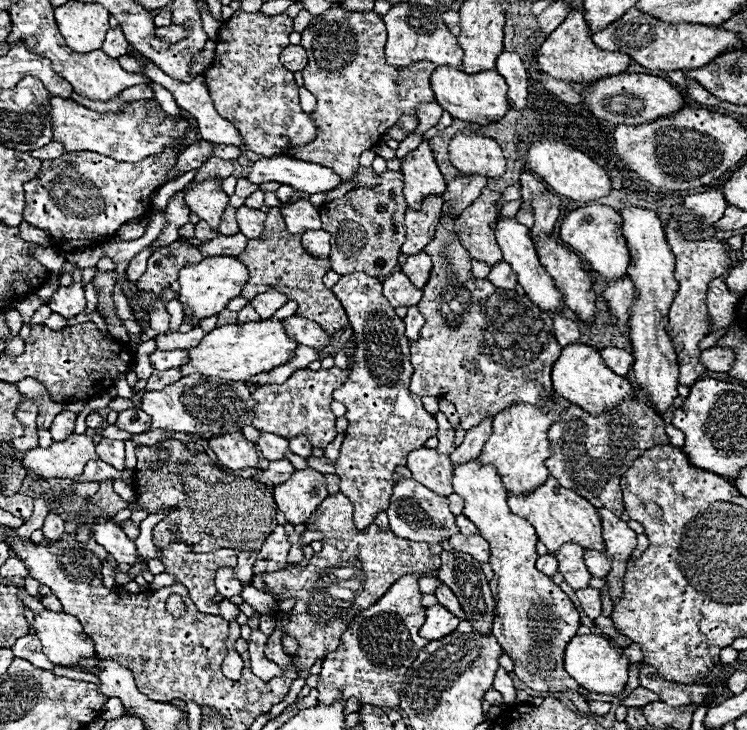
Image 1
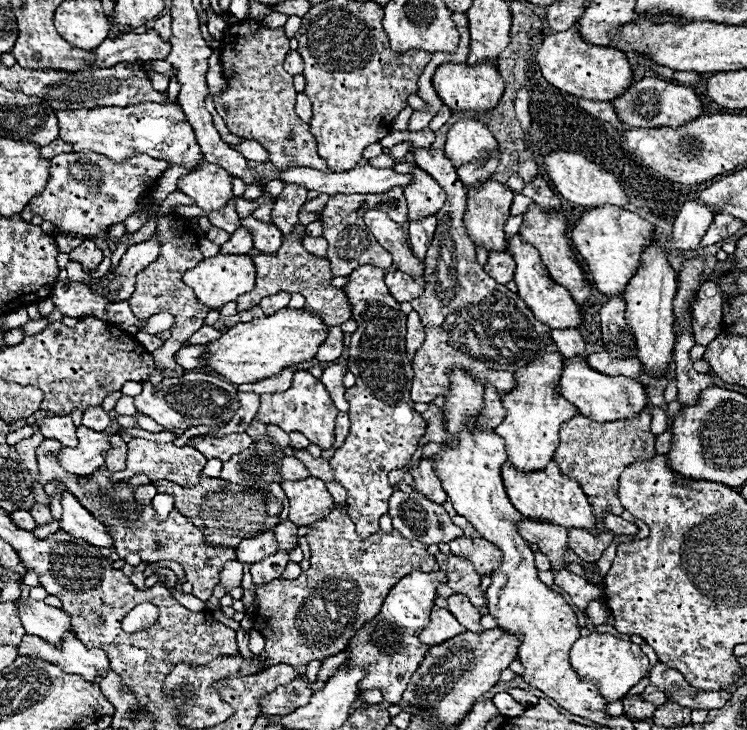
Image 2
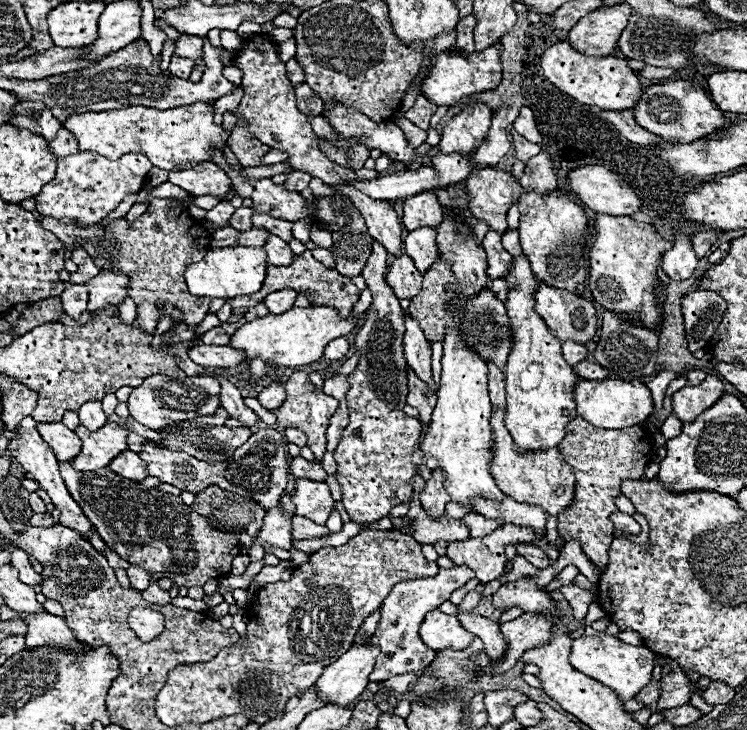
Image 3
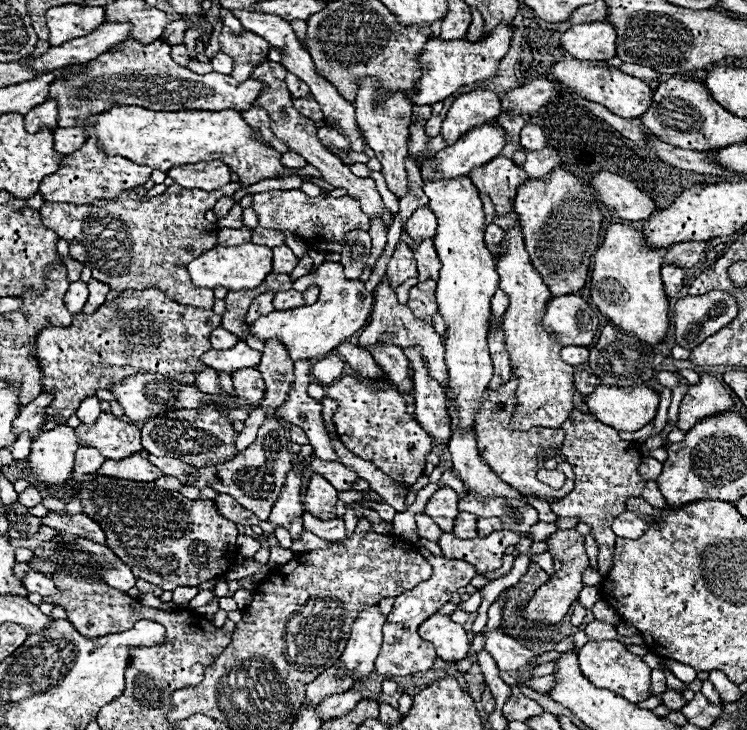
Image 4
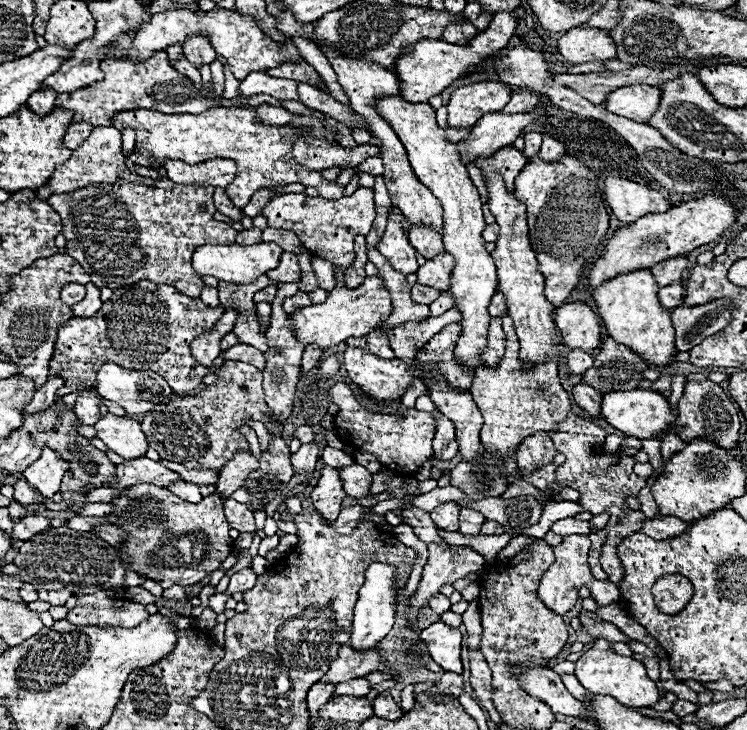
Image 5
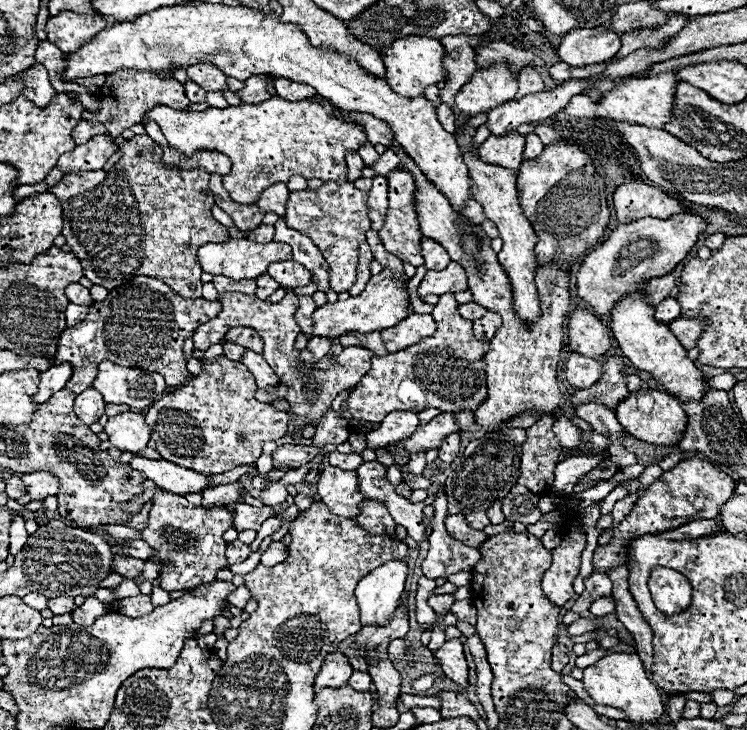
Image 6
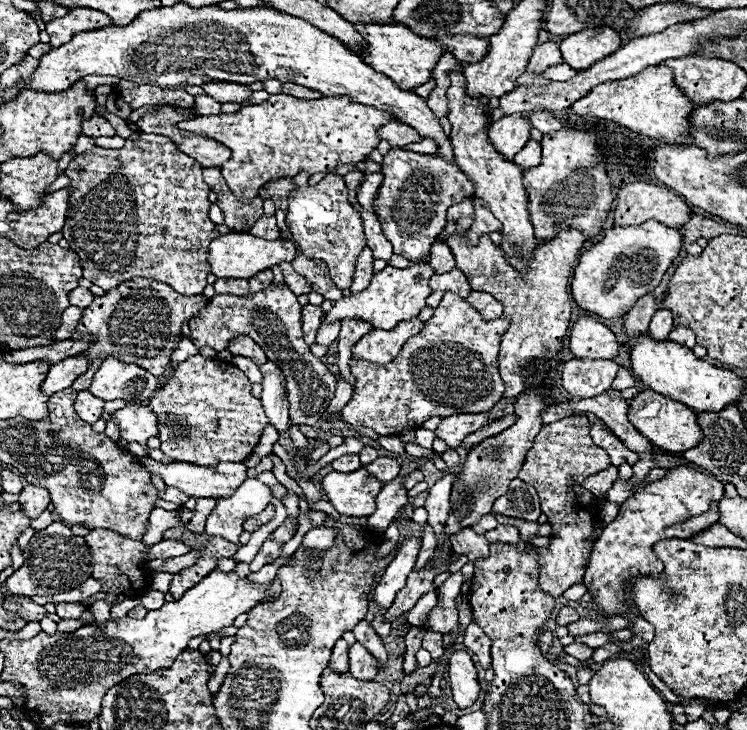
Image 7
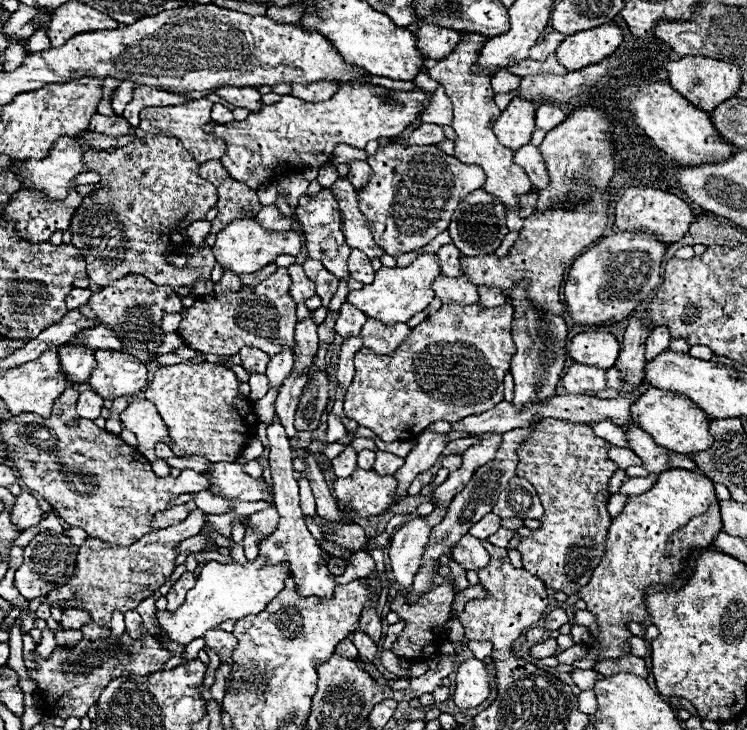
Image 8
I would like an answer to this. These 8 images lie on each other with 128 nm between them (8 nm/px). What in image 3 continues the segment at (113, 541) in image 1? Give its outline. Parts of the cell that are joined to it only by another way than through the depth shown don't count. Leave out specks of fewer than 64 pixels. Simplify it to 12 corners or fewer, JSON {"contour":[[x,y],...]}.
{"contour":[[26,416],[10,436],[14,460],[40,482],[60,522],[94,534],[66,490],[50,446]]}

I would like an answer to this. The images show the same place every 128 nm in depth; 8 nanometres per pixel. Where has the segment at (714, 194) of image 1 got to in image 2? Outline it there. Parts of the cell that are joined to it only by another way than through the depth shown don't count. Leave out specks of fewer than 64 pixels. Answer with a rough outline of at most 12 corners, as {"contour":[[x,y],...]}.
{"contour":[[686,202],[674,220],[674,248],[696,250],[714,212]]}

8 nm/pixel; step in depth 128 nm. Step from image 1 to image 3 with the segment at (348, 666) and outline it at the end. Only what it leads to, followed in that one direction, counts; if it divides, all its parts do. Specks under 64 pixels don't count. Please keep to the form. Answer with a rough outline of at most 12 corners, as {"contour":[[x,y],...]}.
{"contour":[[468,566],[396,584],[382,604],[370,682],[424,670],[424,616],[462,588]]}

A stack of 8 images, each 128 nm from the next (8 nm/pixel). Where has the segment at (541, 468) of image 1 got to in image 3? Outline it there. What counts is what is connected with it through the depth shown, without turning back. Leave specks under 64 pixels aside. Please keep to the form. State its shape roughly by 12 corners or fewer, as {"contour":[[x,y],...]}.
{"contour":[[516,256],[504,426],[518,452],[550,450],[576,416],[576,374],[534,312]]}

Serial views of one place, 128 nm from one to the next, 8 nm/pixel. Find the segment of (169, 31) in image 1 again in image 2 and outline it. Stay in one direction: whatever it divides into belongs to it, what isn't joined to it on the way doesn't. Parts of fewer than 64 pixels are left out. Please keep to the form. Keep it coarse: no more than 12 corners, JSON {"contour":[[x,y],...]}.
{"contour":[[156,30],[106,38],[96,68],[160,60],[170,44]]}

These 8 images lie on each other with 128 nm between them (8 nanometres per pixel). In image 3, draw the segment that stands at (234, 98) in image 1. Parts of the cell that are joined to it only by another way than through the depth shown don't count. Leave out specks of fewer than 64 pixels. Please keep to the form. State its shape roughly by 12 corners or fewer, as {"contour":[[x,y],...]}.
{"contour":[[274,40],[234,54],[242,102],[230,112],[292,170],[326,184],[356,180],[332,164],[296,108]]}

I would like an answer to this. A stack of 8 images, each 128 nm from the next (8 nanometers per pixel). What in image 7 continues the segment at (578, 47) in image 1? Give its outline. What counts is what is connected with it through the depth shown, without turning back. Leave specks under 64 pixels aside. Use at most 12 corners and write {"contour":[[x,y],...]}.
{"contour":[[668,66],[600,84],[570,110],[692,144]]}

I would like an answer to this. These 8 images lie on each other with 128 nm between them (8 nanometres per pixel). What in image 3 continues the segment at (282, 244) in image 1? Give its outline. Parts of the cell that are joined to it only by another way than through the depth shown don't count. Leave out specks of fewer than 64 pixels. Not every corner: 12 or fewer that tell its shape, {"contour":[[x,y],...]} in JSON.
{"contour":[[312,250],[288,266],[266,266],[252,296],[230,300],[240,320],[270,292],[292,288],[310,304],[334,306],[350,316],[360,290]]}

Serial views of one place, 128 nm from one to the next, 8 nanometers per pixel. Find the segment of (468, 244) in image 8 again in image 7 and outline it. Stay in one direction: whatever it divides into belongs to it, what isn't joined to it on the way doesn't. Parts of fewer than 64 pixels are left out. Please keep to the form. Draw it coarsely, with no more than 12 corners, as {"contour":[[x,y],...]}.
{"contour":[[474,198],[474,224],[468,230],[470,242],[478,236],[500,232],[502,224]]}

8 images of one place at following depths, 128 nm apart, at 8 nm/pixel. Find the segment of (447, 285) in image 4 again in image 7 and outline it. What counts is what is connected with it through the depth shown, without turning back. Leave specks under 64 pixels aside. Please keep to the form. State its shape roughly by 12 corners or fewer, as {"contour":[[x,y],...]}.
{"contour":[[180,2],[80,32],[26,88],[88,74],[160,88],[276,78],[390,112],[454,148],[316,26],[266,6]]}

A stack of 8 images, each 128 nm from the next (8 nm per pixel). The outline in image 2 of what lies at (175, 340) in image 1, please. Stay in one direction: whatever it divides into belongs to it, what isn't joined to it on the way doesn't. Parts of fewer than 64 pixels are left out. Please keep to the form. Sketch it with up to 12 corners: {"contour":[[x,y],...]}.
{"contour":[[204,324],[188,338],[188,344],[208,344],[220,336],[212,326]]}

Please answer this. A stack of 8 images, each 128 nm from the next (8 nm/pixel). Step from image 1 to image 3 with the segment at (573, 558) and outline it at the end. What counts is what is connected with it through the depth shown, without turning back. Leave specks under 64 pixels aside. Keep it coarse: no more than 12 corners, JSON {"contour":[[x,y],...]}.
{"contour":[[512,498],[476,500],[476,512],[546,536],[548,514]]}

